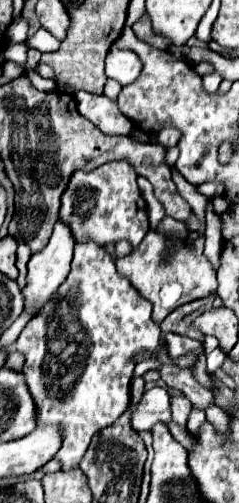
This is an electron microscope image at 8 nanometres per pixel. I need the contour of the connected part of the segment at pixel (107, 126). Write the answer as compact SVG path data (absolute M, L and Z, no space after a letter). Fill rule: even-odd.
M75 93L75 101L77 101L79 113L105 133L131 135L131 131L135 129L131 119L121 113L115 99L109 99L105 95Z

